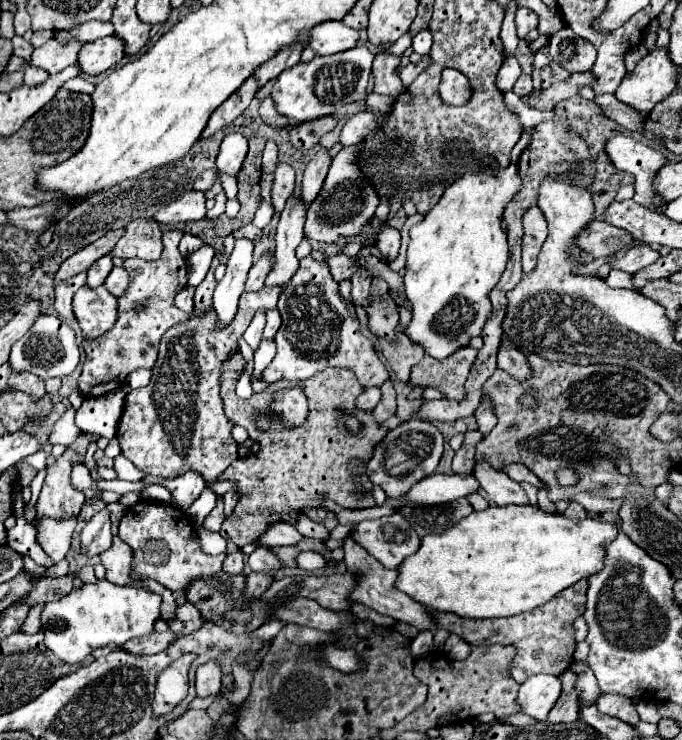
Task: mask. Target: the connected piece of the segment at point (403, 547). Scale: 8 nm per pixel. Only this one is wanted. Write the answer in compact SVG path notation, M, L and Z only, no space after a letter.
M402 513L374 521L360 521L350 537L388 569L398 569L398 565L420 547L418 533Z

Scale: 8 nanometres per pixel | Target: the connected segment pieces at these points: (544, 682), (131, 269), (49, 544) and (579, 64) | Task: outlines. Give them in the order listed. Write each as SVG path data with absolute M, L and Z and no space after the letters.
M532 675L528 681L520 685L516 703L522 713L536 719L546 721L552 705L560 695L560 679L554 675Z
M166 231L164 251L158 261L142 261L142 259L126 259L124 269L130 275L130 297L118 299L118 321L116 325L104 333L102 337L84 343L84 367L78 377L78 389L84 397L100 397L124 385L128 373L138 367L152 369L158 357L160 337L180 321L186 321L190 315L174 307L174 297L186 287L186 259L178 251L178 243L182 239L182 231Z
M40 517L36 521L36 541L44 549L46 555L50 555L56 563L66 557L72 543L72 533L78 525L76 517L62 517L62 519L50 519Z
M566 27L550 39L548 53L556 65L564 67L570 73L590 71L596 61L596 49Z

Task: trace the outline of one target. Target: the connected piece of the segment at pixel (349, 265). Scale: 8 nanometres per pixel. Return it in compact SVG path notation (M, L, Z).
M334 255L328 259L328 265L330 265L330 273L336 281L344 281L344 279L350 279L356 269L360 267L358 265L358 259L354 257L346 257L346 255Z

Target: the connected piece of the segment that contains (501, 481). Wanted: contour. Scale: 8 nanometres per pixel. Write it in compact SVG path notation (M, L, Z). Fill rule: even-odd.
M478 463L474 467L474 477L480 483L480 487L488 493L490 501L494 501L496 505L500 505L500 507L514 505L514 503L530 505L524 489L516 481L512 481L506 473L492 469L488 463Z

